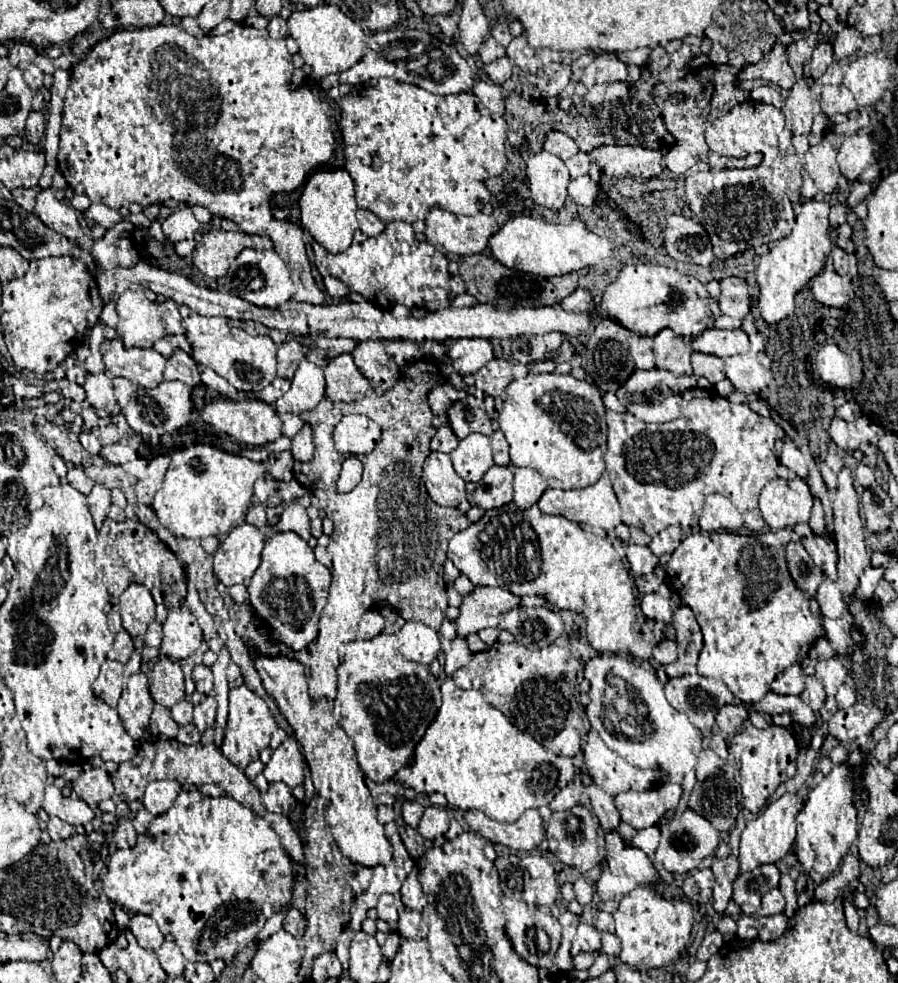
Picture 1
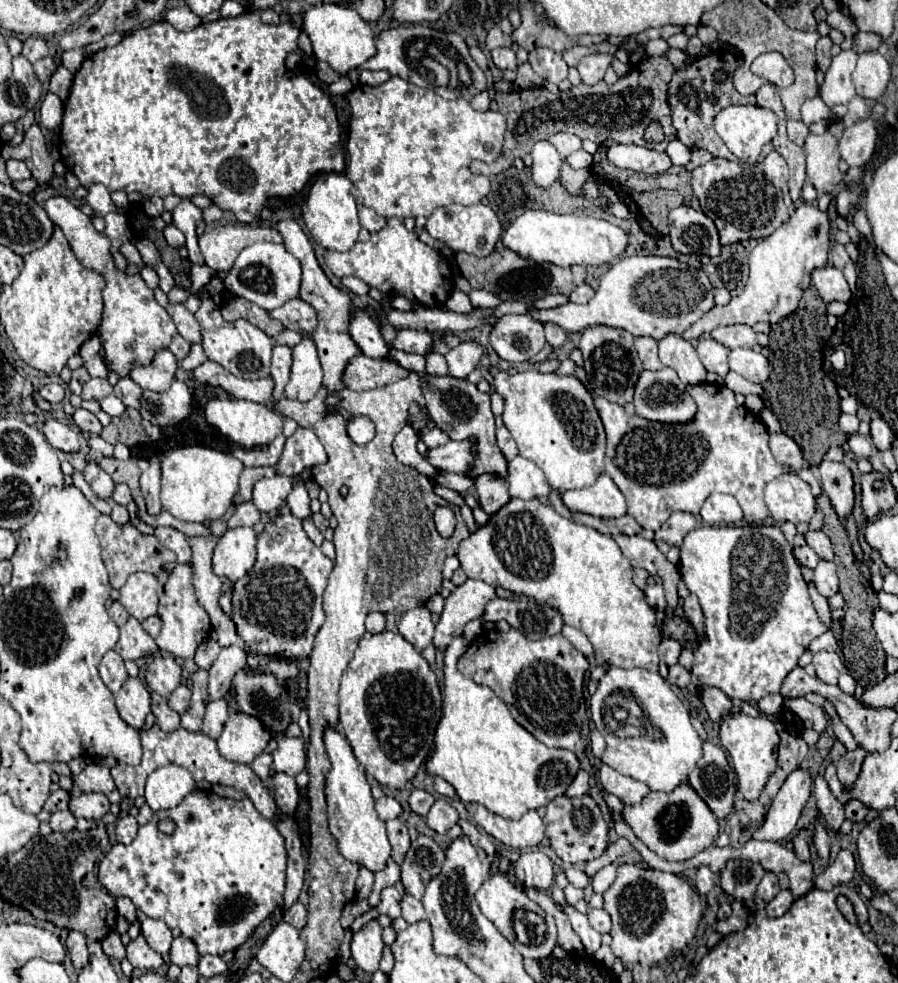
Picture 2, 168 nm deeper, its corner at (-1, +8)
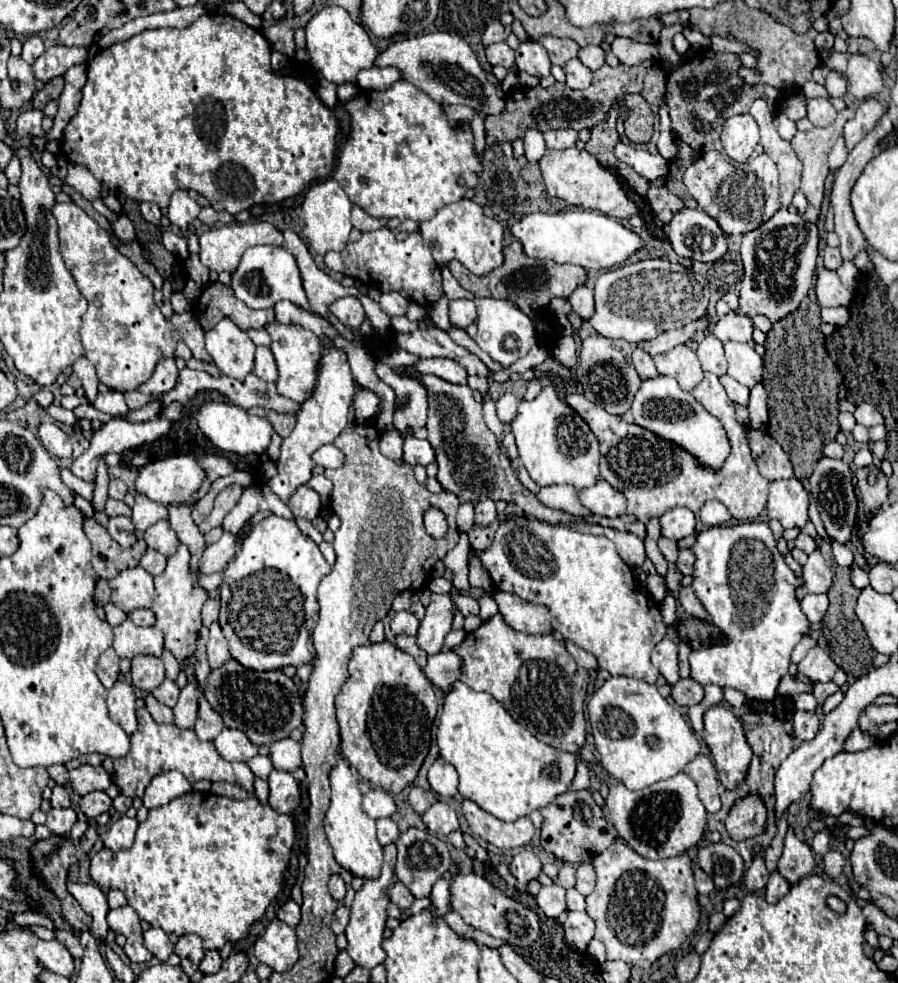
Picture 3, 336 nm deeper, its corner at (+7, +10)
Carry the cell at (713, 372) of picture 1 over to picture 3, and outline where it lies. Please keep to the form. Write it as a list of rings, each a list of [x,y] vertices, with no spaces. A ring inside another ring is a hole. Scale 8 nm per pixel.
[[[707,334],[699,342],[697,356],[699,356],[705,372],[711,372],[715,376],[723,376],[727,372],[727,360],[723,356],[723,344],[713,334]]]

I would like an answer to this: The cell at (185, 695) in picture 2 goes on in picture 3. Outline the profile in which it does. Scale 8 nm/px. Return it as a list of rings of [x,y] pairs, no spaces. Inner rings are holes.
[[[163,680],[161,682],[161,686],[157,686],[153,692],[151,692],[161,704],[165,704],[165,706],[175,706],[175,702],[177,702],[177,698],[179,698],[179,688],[177,688],[177,684],[173,682],[173,680]]]

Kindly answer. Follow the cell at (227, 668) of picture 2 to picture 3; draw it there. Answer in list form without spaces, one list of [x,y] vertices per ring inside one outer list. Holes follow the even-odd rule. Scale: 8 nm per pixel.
[[[213,622],[209,626],[211,634],[209,634],[209,642],[207,642],[207,656],[209,656],[209,664],[213,666],[221,666],[221,662],[227,662],[231,658],[229,648],[227,648],[227,640],[219,628],[219,622]]]

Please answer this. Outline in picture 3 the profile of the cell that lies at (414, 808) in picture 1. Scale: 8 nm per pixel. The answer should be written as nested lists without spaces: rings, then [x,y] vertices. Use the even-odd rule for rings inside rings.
[[[413,786],[411,792],[409,792],[409,802],[411,802],[411,806],[417,814],[423,814],[431,804],[435,804],[435,794],[427,792],[419,786]]]

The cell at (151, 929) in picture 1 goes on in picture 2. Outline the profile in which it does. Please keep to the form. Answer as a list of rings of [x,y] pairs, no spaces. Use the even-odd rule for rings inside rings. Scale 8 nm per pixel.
[[[145,918],[145,920],[141,922],[141,934],[145,936],[147,944],[167,960],[169,944],[171,944],[171,940],[173,940],[171,930],[167,928],[167,924],[165,924],[163,920]]]

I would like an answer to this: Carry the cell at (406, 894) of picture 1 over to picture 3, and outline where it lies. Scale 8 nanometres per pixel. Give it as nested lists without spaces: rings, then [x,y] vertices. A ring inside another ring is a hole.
[[[409,828],[407,832],[403,832],[397,840],[397,864],[395,864],[395,876],[411,890],[411,894],[415,898],[425,898],[431,894],[433,884],[451,868],[451,854],[449,848],[443,840],[439,840],[437,836],[431,836],[429,832],[417,830],[417,828]]]

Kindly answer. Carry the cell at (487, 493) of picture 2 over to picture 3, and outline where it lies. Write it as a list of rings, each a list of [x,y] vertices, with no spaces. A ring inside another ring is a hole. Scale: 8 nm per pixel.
[[[483,500],[475,504],[475,524],[477,526],[489,526],[495,522],[495,518],[497,518],[497,510],[495,510],[493,500]]]

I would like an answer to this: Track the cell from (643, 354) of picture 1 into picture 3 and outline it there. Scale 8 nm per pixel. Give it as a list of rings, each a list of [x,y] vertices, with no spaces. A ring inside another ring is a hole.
[[[633,348],[633,364],[635,364],[635,370],[637,370],[637,374],[639,374],[641,380],[657,376],[653,358],[649,354],[645,354],[641,348]]]

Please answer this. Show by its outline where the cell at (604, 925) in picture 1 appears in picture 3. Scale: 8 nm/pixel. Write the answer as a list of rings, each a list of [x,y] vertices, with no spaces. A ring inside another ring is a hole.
[[[569,912],[567,920],[563,922],[563,930],[565,930],[565,942],[569,944],[569,948],[583,952],[593,938],[595,926],[585,912]]]

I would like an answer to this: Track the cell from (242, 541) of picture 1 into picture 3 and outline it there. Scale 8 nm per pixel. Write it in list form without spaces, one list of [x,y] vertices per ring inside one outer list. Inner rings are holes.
[[[223,534],[217,542],[205,548],[199,560],[199,574],[215,574],[223,572],[227,562],[235,556],[235,536]]]

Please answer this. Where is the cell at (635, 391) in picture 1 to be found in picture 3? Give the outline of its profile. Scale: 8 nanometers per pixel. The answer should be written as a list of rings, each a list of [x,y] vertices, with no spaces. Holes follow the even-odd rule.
[[[657,376],[651,380],[643,380],[639,392],[635,394],[631,412],[635,416],[637,426],[653,432],[655,436],[659,436],[663,440],[675,442],[679,448],[687,450],[703,468],[717,472],[729,456],[731,444],[729,444],[729,438],[727,438],[721,422],[715,416],[711,416],[693,398],[693,394],[683,392],[675,378]]]

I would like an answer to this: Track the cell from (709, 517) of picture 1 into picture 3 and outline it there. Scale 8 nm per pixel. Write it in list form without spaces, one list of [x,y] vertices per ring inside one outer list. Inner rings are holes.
[[[717,500],[705,502],[705,506],[701,508],[699,516],[701,516],[701,522],[705,526],[723,526],[723,524],[731,522],[729,510],[725,510],[725,506],[721,502],[717,502]]]

